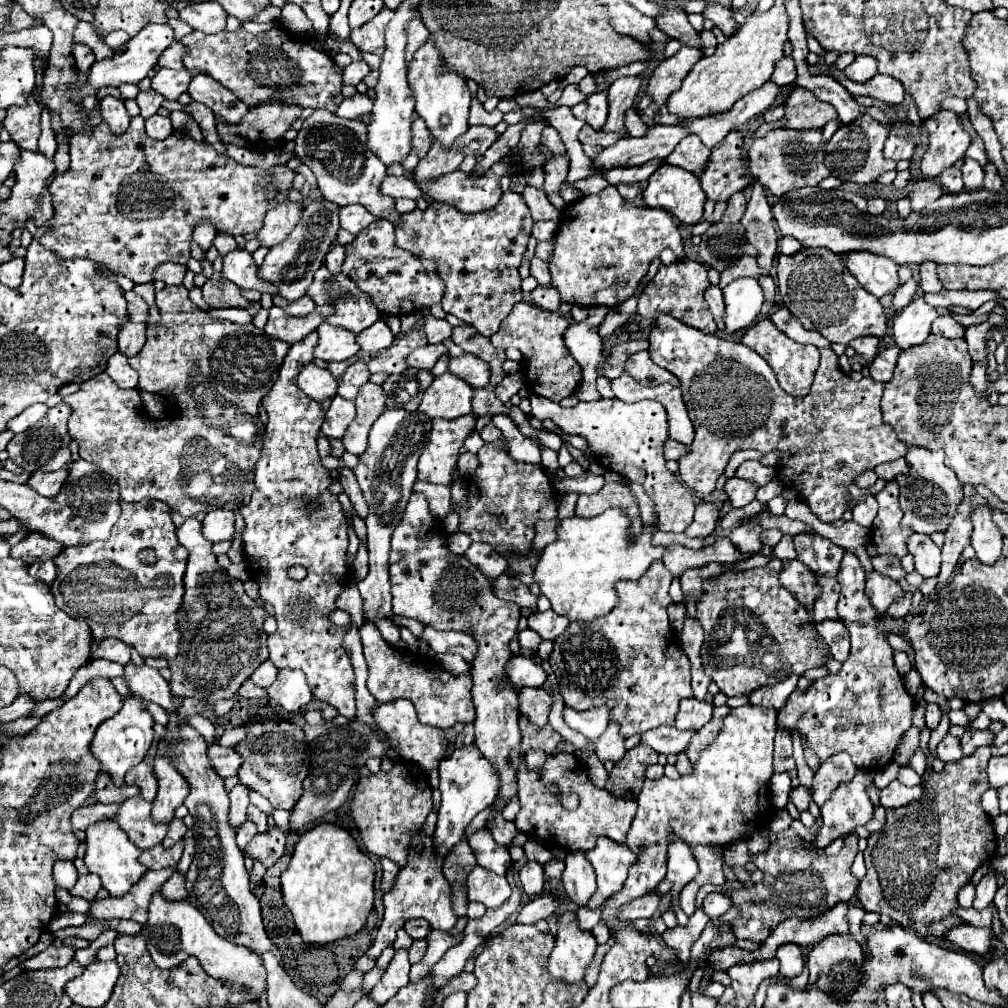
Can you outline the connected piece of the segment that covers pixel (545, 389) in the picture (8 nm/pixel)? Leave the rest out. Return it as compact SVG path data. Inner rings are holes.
M520 301L518 305L514 305L510 315L502 321L498 333L494 333L490 341L498 349L520 349L524 355L524 375L530 389L536 395L550 397L552 401L562 401L564 397L574 395L582 379L580 365L574 361L574 357L570 357L564 345L564 331L568 329L568 325L568 319L558 311L544 311L536 305Z

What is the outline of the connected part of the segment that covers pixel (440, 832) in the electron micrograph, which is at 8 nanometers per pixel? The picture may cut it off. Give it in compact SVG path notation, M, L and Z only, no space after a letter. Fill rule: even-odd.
M474 743L462 749L454 749L452 755L440 761L440 791L442 803L438 809L438 825L434 831L434 849L446 855L462 837L470 821L486 807L490 807L498 795L498 769L490 763Z

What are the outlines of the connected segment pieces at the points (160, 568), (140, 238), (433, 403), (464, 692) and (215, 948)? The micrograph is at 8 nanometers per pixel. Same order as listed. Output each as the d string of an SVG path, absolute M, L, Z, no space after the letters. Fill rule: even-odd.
M142 499L138 503L122 501L122 515L112 527L110 539L66 547L54 559L58 567L58 575L52 583L56 605L70 617L86 621L96 641L116 637L134 645L144 659L148 657L174 659L178 655L178 645L182 637L182 627L178 625L178 609L182 607L184 597L182 579L186 563L186 549L178 543L174 529L176 527L170 519L170 507L166 507L162 501L152 499Z
M142 115L134 117L130 127L120 135L114 135L106 121L94 125L90 131L74 133L70 137L70 155L70 169L66 173L58 173L48 187L54 217L40 227L28 219L26 229L38 243L54 249L60 257L92 259L106 265L110 271L132 279L134 283L152 283L154 271L160 263L188 263L192 229L202 217L210 219L218 231L228 231L232 235L258 231L266 211L288 199L288 189L296 177L288 165L274 165L270 169L242 165L228 155L220 155L212 143L198 143L190 135L184 135L182 139L172 133L164 141L154 141L144 131ZM264 177L270 179L266 189L258 185ZM270 189L276 189L276 195L268 199Z
M444 373L432 381L424 391L424 397L418 405L418 411L426 413L430 419L444 417L454 419L472 411L474 387L462 381L454 373Z
M366 621L360 627L360 639L364 645L364 657L370 671L368 689L378 701L392 701L398 697L406 697L414 703L418 719L424 725L432 725L438 729L452 727L458 721L464 721L464 723L474 721L470 675L444 673L442 667L438 667L436 663L428 663L424 657L390 647L372 621Z
M156 893L150 903L148 921L142 927L142 933L146 933L150 955L154 963L160 965L160 969L176 967L184 959L188 959L188 955L194 955L198 957L202 967L208 971L208 975L232 985L240 985L240 991L248 995L256 995L256 999L260 999L268 987L262 959L254 951L246 949L244 945L236 945L220 937L212 929L212 925L206 921L206 917L188 901L170 903L160 893Z

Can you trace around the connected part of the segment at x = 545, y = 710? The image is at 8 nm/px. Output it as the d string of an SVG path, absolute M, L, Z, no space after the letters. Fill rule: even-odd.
M528 687L520 689L518 713L522 717L528 717L528 721L536 725L538 729L542 729L548 723L550 707L552 707L552 697L542 687L540 689L528 689Z

